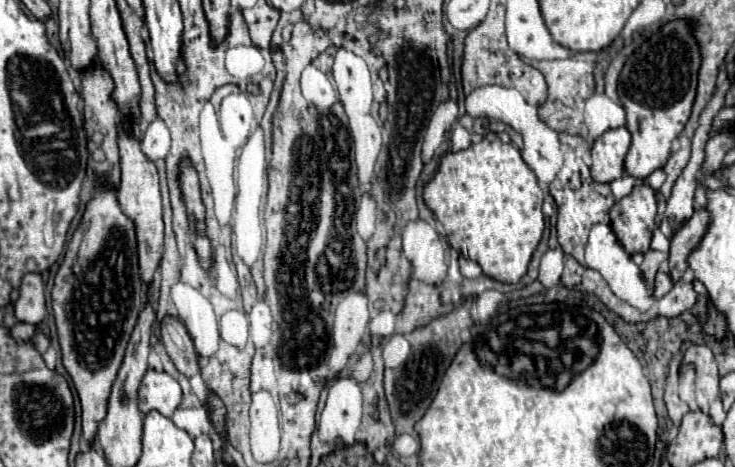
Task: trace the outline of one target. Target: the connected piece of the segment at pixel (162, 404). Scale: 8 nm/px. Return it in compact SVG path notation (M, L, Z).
M147 370L139 386L139 410L143 414L157 410L163 416L171 416L181 402L181 386L165 372Z

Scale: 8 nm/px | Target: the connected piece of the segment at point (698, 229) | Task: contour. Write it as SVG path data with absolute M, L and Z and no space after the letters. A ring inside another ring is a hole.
M703 206L695 210L689 222L683 224L683 228L675 234L675 240L671 240L671 252L669 252L669 274L673 282L681 280L687 270L687 258L697 248L697 244L703 240L707 228L711 224L711 214Z

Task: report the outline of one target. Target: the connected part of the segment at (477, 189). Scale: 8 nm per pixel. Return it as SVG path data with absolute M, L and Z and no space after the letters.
M489 132L481 142L471 144L465 150L447 152L441 158L435 174L425 184L423 200L435 218L443 224L449 244L457 250L467 250L467 256L471 260L477 260L489 278L509 284L521 280L541 240L545 218L541 212L543 190L539 188L533 170L523 162L519 148L513 144L503 144L495 132Z

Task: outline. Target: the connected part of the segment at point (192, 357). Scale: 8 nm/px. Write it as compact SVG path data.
M167 316L161 322L161 342L165 344L169 358L183 376L191 378L199 372L199 360L197 350L193 348L193 340L189 338L185 326L177 318Z

